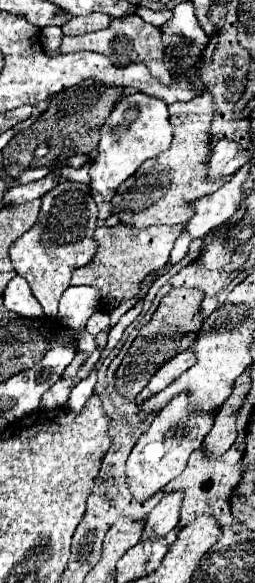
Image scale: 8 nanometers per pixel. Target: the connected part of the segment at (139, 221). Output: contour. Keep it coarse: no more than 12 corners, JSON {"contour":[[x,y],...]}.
{"contour":[[214,96],[168,106],[174,140],[122,182],[122,224],[184,224],[208,180]]}

